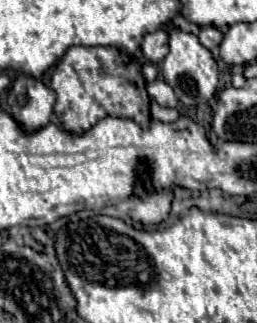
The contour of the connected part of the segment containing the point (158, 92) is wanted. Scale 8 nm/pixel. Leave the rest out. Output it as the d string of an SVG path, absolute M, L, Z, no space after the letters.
M163 79L147 83L147 93L153 101L157 101L163 107L175 107L177 105L177 97L175 97L173 89Z

